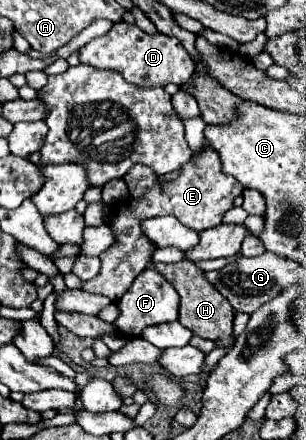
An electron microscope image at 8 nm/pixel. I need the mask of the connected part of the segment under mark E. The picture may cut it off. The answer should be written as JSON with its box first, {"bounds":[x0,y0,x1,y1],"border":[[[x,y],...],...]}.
{"bounds":[82,145,244,301],"border":[[[206,145],[206,149],[200,155],[192,157],[190,163],[182,167],[182,175],[176,181],[160,185],[156,183],[158,177],[148,167],[132,167],[126,173],[124,181],[128,183],[130,199],[126,203],[116,205],[116,219],[110,223],[118,239],[110,249],[106,249],[106,253],[100,255],[102,261],[100,273],[94,279],[82,283],[84,291],[106,295],[112,301],[118,301],[128,291],[136,275],[140,275],[142,269],[146,269],[146,265],[150,263],[154,245],[140,231],[142,219],[158,215],[174,215],[178,221],[192,221],[192,229],[200,233],[204,229],[220,225],[224,213],[230,207],[234,207],[234,199],[244,191],[244,187],[234,177],[222,173],[220,157],[210,145]]]}

